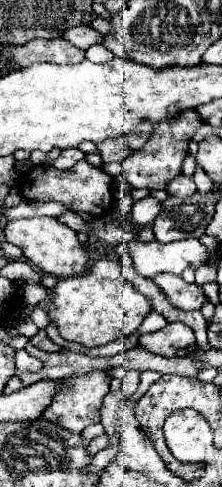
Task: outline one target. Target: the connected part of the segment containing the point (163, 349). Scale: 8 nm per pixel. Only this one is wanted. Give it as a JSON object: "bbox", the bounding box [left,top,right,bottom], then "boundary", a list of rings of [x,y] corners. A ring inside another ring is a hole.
{"bbox":[139,323,196,357],"boundary":[[[170,323],[166,329],[142,335],[139,343],[150,353],[162,357],[174,357],[178,349],[196,343],[194,333],[184,323]]]}

